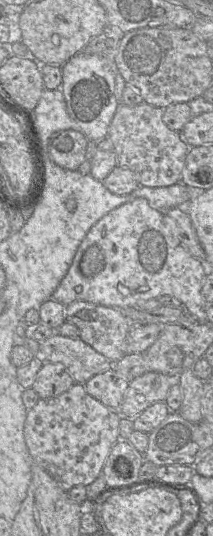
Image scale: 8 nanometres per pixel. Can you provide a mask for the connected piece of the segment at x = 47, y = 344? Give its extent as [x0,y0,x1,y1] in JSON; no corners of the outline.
[36,332,113,385]

